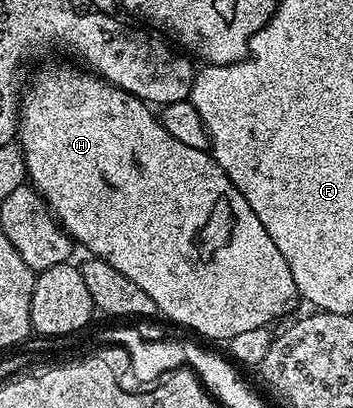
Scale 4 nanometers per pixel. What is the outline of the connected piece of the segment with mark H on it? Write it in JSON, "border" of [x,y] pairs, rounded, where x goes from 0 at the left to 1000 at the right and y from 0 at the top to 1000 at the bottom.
{"border":[[[207,154],[198,157],[153,157],[144,167],[125,167],[99,186],[88,206],[82,199],[79,213],[57,238],[51,321],[45,326],[45,350],[62,375],[62,392],[74,400],[74,429],[82,449],[119,478],[122,490],[142,507],[142,522],[153,527],[156,539],[173,549],[212,600],[232,605],[235,598],[255,615],[252,625],[258,630],[306,642],[306,652],[323,654],[326,662],[340,662],[340,672],[351,672],[351,681],[374,681],[374,691],[385,691],[385,701],[397,701],[397,711],[408,711],[408,721],[419,721],[419,730],[431,730],[431,740],[442,740],[448,762],[462,777],[470,772],[476,782],[496,784],[499,792],[518,794],[521,801],[541,804],[544,811],[564,814],[567,821],[586,824],[595,833],[646,838],[657,828],[669,828],[669,819],[694,819],[703,809],[725,809],[728,804],[773,797],[773,784],[793,782],[830,750],[833,735],[841,738],[847,733],[839,691],[833,689],[833,667],[816,652],[805,623],[793,623],[793,613],[782,613],[782,593],[771,593],[771,581],[759,576],[759,564],[748,564],[737,534],[725,534],[725,515],[714,515],[714,505],[703,505],[691,475],[680,475],[680,466],[669,466],[669,456],[657,456],[646,426],[635,426],[635,417],[609,397],[603,380],[592,370],[544,368],[544,358],[521,358],[521,348],[507,348],[501,338],[487,338],[487,328],[476,328],[476,319],[465,319],[465,309],[456,292],[442,282],[439,267],[416,255],[414,248],[394,240],[394,235],[363,230],[351,218],[331,216],[323,206],[309,206],[303,196],[266,184],[263,174],[246,172],[241,164],[212,162]]]}

